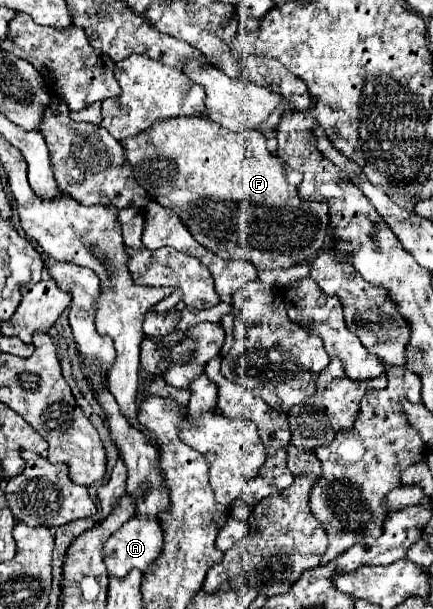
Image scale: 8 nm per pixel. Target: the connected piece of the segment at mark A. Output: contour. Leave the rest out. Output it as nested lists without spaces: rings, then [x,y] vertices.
[[[130,517],[114,535],[108,537],[104,543],[104,565],[108,569],[108,577],[126,577],[132,569],[140,569],[144,575],[150,571],[150,567],[160,557],[164,545],[162,527],[154,517]]]

